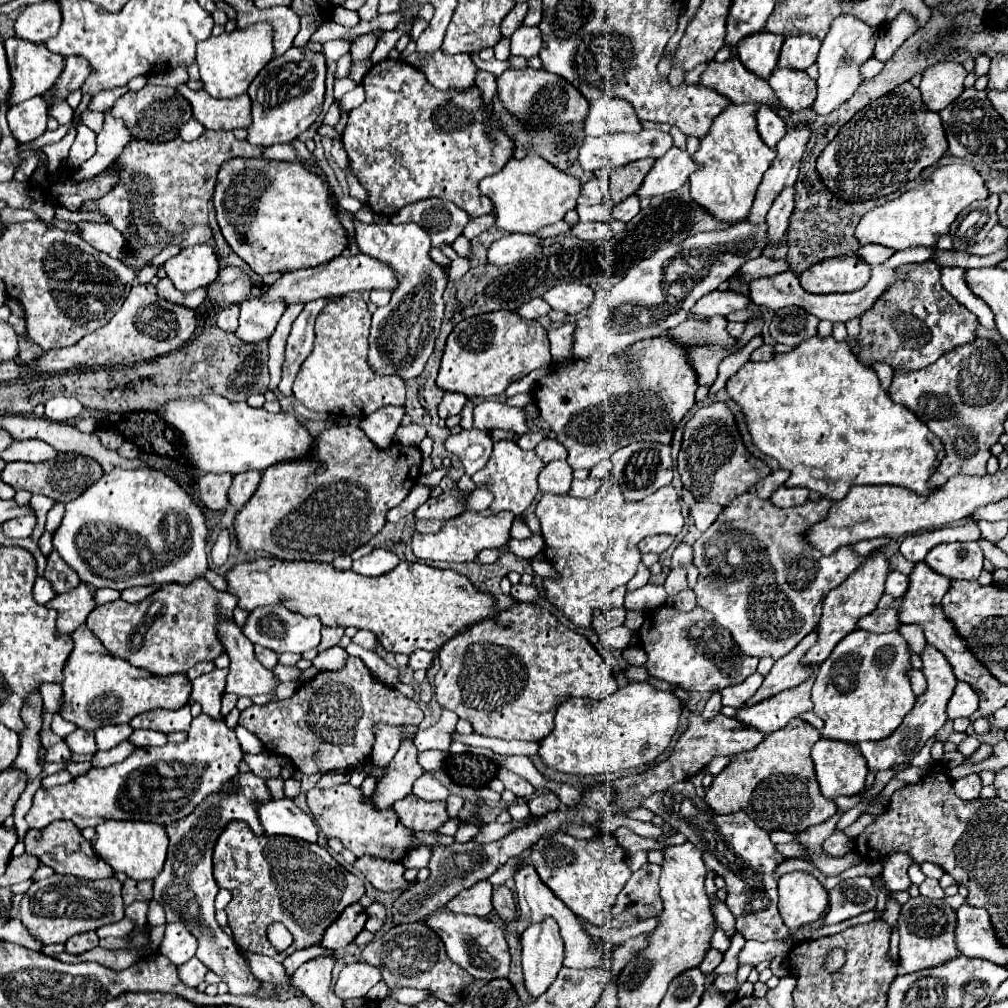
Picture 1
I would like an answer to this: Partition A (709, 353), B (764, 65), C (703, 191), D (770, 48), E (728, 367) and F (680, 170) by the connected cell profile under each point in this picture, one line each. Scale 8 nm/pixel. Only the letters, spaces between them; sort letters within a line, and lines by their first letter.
A
B D
C
E
F

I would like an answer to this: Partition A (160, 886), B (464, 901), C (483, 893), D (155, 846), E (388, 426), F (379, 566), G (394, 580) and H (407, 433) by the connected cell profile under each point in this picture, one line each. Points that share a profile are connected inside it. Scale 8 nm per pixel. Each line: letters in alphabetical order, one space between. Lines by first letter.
A
B C
D
E
F
G
H

